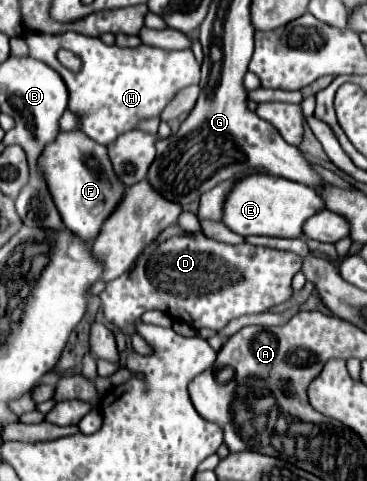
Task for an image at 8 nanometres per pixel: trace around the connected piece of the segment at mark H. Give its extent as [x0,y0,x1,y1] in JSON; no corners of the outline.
[22,32,200,146]

